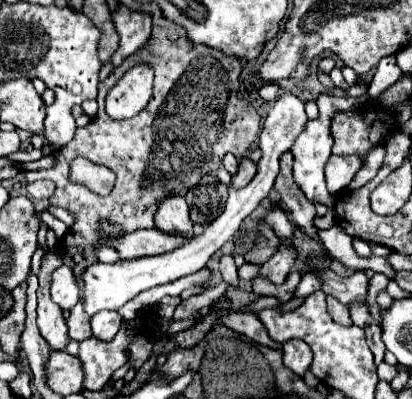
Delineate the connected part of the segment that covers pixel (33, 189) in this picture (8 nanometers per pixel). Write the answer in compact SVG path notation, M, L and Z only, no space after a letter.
M39 180L29 183L26 189L29 196L33 196L34 199L49 199L49 196L55 191L55 184L47 180Z

